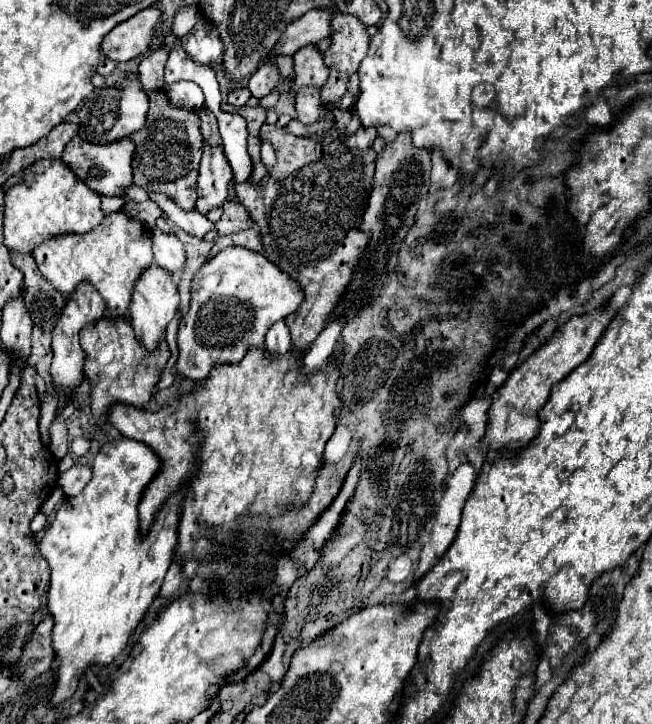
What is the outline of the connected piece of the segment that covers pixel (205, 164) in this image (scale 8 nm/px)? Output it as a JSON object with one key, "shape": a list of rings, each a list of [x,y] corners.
{"shape":[[[205,141],[201,167],[199,167],[199,199],[197,199],[199,213],[205,215],[209,209],[225,203],[231,177],[233,177],[233,171],[223,153],[223,147],[209,145]]]}

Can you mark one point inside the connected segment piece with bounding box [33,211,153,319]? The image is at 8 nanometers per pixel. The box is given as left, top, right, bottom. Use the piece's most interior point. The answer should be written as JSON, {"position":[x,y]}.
{"position":[111,257]}

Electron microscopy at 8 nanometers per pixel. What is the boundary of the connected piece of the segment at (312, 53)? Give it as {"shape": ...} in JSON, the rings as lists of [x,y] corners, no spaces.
{"shape":[[[307,45],[293,55],[293,69],[297,89],[305,85],[321,87],[329,77],[329,69],[325,67],[321,53],[317,53],[313,45]]]}

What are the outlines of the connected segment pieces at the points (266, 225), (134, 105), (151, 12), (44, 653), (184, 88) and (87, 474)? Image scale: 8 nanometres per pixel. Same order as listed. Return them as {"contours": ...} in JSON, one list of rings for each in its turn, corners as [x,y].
{"contours":[[[[263,123],[259,139],[267,139],[273,145],[277,163],[273,167],[267,167],[269,179],[265,185],[251,183],[247,179],[243,183],[235,183],[235,193],[237,201],[247,209],[249,217],[261,229],[263,253],[267,255],[267,259],[271,259],[283,273],[295,279],[303,291],[301,305],[295,313],[285,317],[285,321],[291,329],[293,347],[305,351],[323,331],[327,317],[341,299],[341,293],[345,293],[345,285],[349,285],[353,269],[369,243],[369,235],[361,231],[361,217],[373,189],[377,153],[373,147],[351,149],[341,137],[337,137],[337,141],[331,141],[329,145],[325,145],[321,137],[295,137],[293,133],[289,133],[289,129],[269,123]]],[[[129,73],[119,85],[95,89],[79,111],[79,137],[93,143],[113,143],[131,133],[139,131],[145,125],[145,113],[149,109],[147,93],[141,89],[137,73]]],[[[153,5],[133,15],[129,21],[123,21],[117,29],[111,29],[101,43],[105,57],[121,63],[143,55],[155,37],[155,23],[159,23],[159,17],[161,11]]],[[[47,615],[35,629],[33,639],[27,643],[23,657],[19,659],[17,667],[23,667],[19,677],[23,677],[23,683],[29,685],[35,675],[47,671],[51,667],[51,661],[55,657],[53,645],[51,645],[51,629],[55,621],[51,615]]],[[[179,81],[175,85],[169,85],[167,95],[175,107],[187,107],[193,111],[197,111],[205,103],[205,97],[203,97],[199,85],[191,83],[191,81]]],[[[73,465],[65,473],[61,473],[59,485],[63,487],[65,495],[73,497],[89,483],[89,479],[91,479],[91,467],[87,467],[87,465]]]]}

